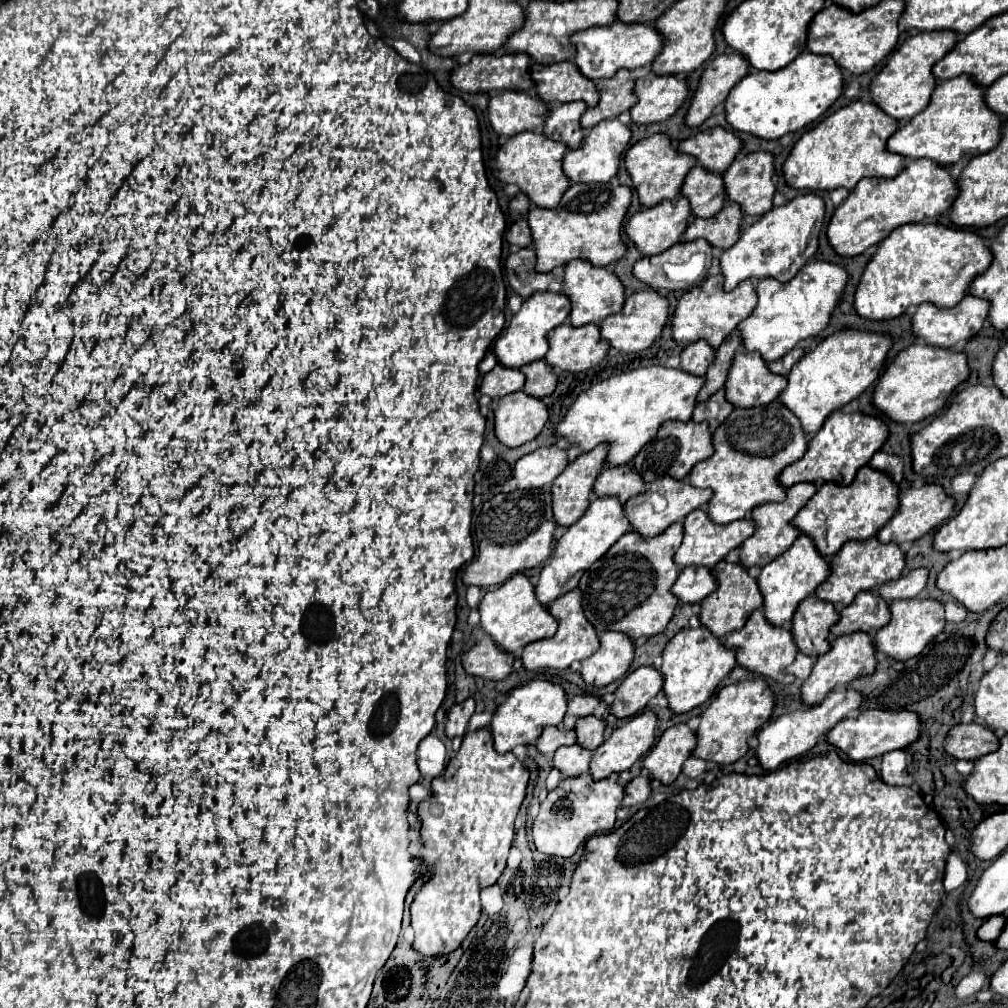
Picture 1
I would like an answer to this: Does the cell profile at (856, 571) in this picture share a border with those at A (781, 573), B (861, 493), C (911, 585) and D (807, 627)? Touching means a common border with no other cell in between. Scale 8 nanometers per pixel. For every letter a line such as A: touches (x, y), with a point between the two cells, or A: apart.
A: touches (826, 577)
B: touches (853, 541)
C: touches (889, 580)
D: touches (825, 601)

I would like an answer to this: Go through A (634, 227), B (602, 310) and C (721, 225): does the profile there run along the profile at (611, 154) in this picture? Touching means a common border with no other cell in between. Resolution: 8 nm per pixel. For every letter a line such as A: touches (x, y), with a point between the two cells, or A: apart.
A: apart
B: apart
C: apart

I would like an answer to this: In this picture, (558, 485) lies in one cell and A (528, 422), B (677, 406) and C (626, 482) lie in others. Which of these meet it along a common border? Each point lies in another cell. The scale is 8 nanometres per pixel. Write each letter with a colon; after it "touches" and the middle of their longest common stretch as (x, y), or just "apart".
A: apart
B: touches (596, 447)
C: touches (594, 482)

